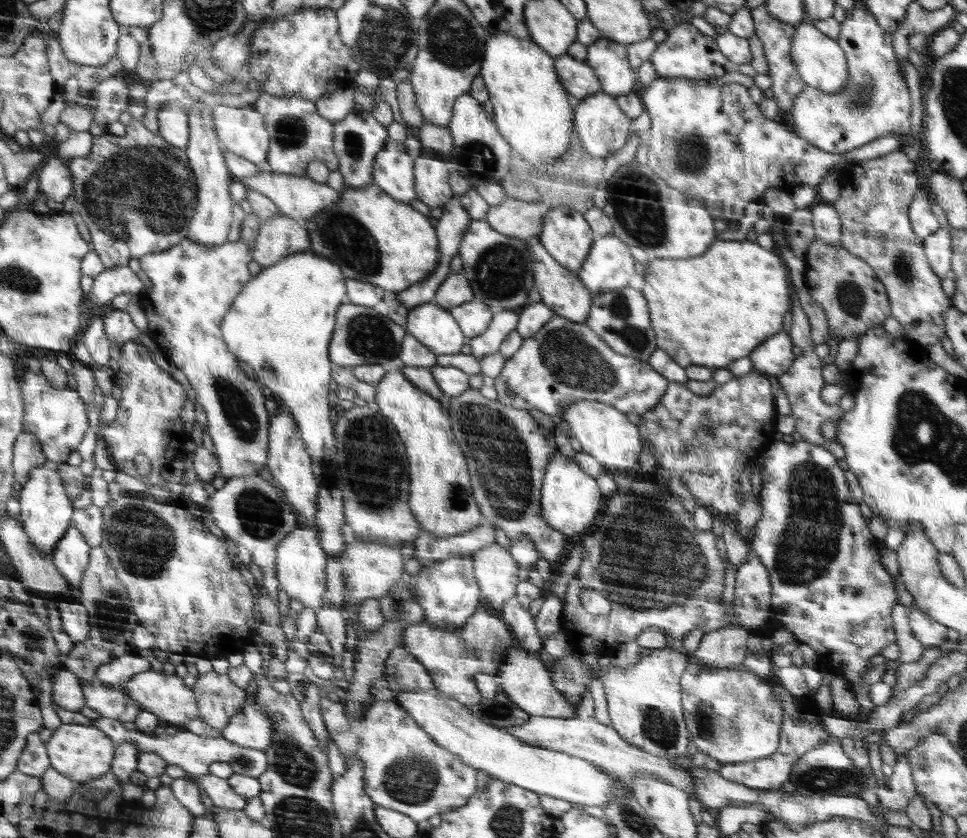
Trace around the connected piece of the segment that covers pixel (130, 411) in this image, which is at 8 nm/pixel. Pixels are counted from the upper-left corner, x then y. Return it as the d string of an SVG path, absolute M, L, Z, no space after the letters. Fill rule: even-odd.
M133 341L125 343L120 346L119 359L117 361L120 365L120 372L116 373L116 383L121 385L122 399L118 401L119 411L116 418L102 430L104 442L107 444L107 449L111 452L112 458L115 460L115 470L122 470L128 476L132 476L136 480L141 480L146 485L153 484L161 486L166 482L163 478L160 478L160 472L168 464L172 464L174 456L176 456L174 450L170 450L170 444L172 444L172 440L178 434L184 432L182 420L180 420L180 412L182 412L184 400L186 400L186 390L168 372L164 372L160 366L156 366L156 362L148 354L145 345L138 345ZM138 454L144 454L152 462L152 470L148 475L142 475L136 471L134 456L138 456Z

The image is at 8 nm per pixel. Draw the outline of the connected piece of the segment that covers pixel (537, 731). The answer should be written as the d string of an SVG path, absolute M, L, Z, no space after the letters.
M584 714L566 719L530 716L523 725L506 727L505 731L526 744L565 752L570 756L577 756L597 764L604 771L614 774L621 780L630 781L631 773L635 772L650 773L689 794L693 792L693 778L683 766L673 759L650 754L639 746L626 742L610 725L601 724L595 717Z

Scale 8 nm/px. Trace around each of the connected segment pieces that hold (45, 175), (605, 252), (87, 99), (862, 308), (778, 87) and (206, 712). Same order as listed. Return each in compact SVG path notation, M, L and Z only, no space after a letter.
M50 157L43 163L43 169L39 174L39 191L47 200L64 203L74 182L71 181L69 170L63 163L63 159Z
M598 236L594 240L579 276L592 297L599 292L612 292L630 286L636 264L628 244L619 236Z
M119 73L98 82L89 94L80 96L76 103L80 108L89 108L94 113L94 124L107 129L116 123L120 114L128 108L128 82Z
M814 240L805 254L805 288L822 306L828 319L828 334L842 341L862 336L891 316L889 297L875 270L840 244Z
M759 5L751 10L753 18L755 34L760 38L764 46L764 53L766 53L766 60L768 61L768 70L770 79L772 79L772 98L776 100L778 106L782 111L790 112L792 101L804 91L806 84L801 80L796 72L796 68L790 56L792 39L797 25L788 24L774 18L767 9L767 6Z
M215 671L200 675L192 690L200 718L216 729L223 729L230 718L240 712L247 698L244 689L234 685L226 674Z

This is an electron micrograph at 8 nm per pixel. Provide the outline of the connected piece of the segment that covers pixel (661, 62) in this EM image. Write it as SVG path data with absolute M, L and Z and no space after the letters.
M682 22L667 31L667 37L651 54L650 62L658 77L681 77L688 79L709 80L722 77L739 68L719 52L716 39L704 35L690 22Z

